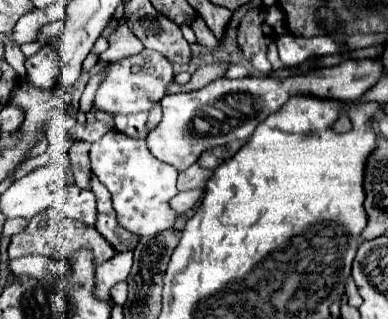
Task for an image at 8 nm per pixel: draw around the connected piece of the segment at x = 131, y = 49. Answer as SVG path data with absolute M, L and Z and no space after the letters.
M117 27L107 39L109 39L109 49L101 53L101 61L123 59L127 55L135 55L141 49L139 39L127 27Z

